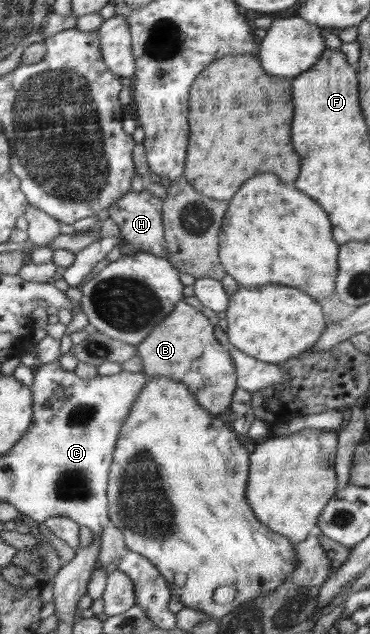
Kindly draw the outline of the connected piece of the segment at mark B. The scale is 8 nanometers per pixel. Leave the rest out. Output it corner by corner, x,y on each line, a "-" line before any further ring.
181,300
169,315
162,320
163,324
158,324
150,335
137,346
137,355
143,361
142,372
147,376
171,376
173,380
183,380
185,384
191,384
191,388
195,388
195,396
198,397
198,402
207,411
211,411
213,415
223,414
229,404
232,404
231,398
234,398
235,393
235,366
233,360
229,356
229,352
217,342
215,334
213,334
213,326
207,322
207,316

